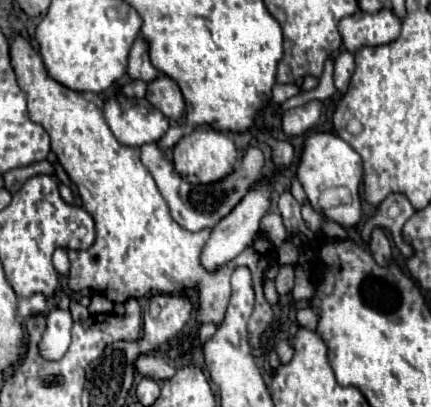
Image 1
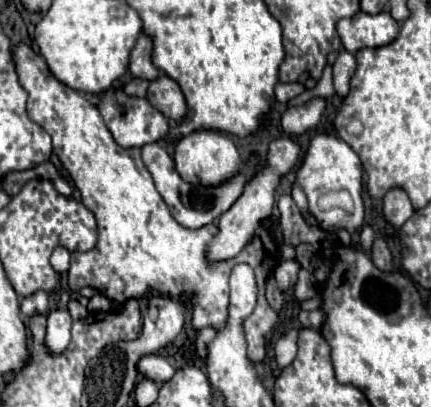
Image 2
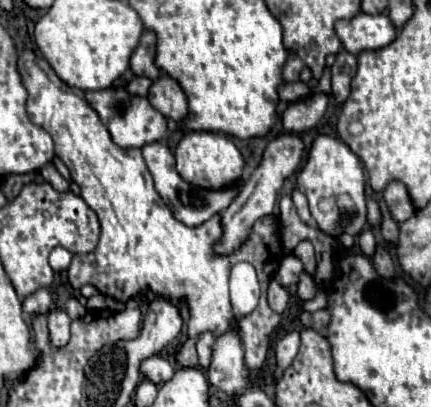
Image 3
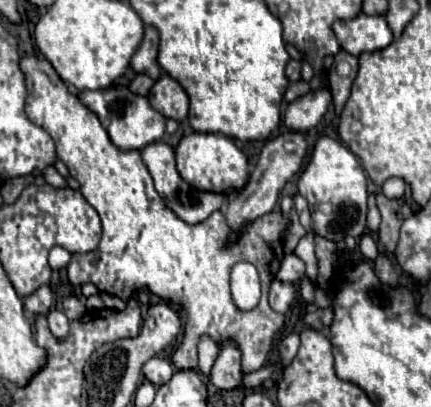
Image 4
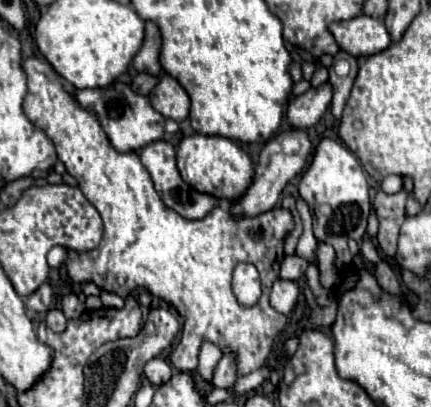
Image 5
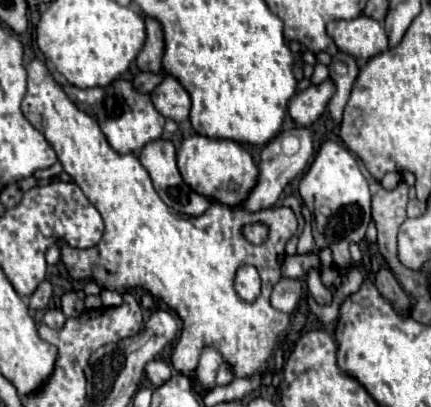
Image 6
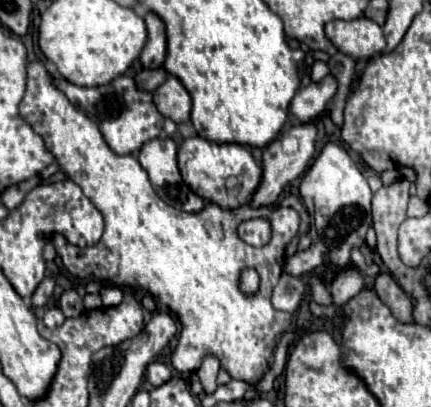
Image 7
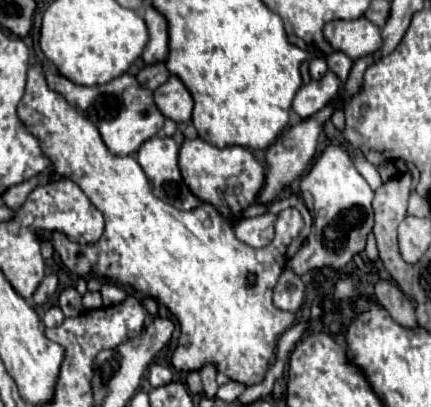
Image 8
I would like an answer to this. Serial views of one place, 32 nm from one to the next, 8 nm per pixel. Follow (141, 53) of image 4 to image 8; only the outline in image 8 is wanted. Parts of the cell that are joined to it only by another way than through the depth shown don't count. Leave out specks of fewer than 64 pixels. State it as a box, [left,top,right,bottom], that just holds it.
[142,6,168,64]

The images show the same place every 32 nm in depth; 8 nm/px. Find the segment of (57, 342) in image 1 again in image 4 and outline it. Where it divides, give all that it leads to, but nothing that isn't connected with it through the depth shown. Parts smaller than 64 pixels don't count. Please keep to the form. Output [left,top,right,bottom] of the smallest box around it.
[48,310,70,340]

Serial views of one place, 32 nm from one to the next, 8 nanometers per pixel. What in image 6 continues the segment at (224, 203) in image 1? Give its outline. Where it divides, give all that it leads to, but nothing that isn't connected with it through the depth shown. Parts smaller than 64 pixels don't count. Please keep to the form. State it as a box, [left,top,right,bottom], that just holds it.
[140,140,212,216]

